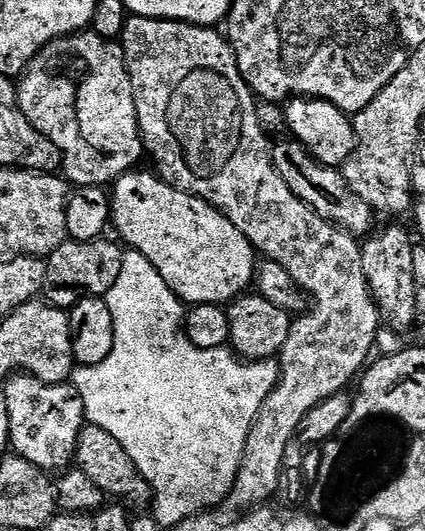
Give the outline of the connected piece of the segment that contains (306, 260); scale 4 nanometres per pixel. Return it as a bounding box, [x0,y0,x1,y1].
[119,16,382,515]

